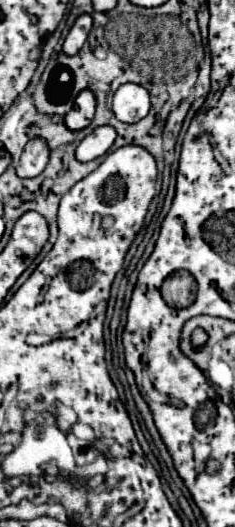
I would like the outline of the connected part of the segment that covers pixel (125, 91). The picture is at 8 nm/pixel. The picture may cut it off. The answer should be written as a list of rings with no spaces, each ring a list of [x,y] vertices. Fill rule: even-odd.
[[[122,84],[114,94],[114,114],[122,122],[138,122],[150,110],[150,94],[140,84]]]

